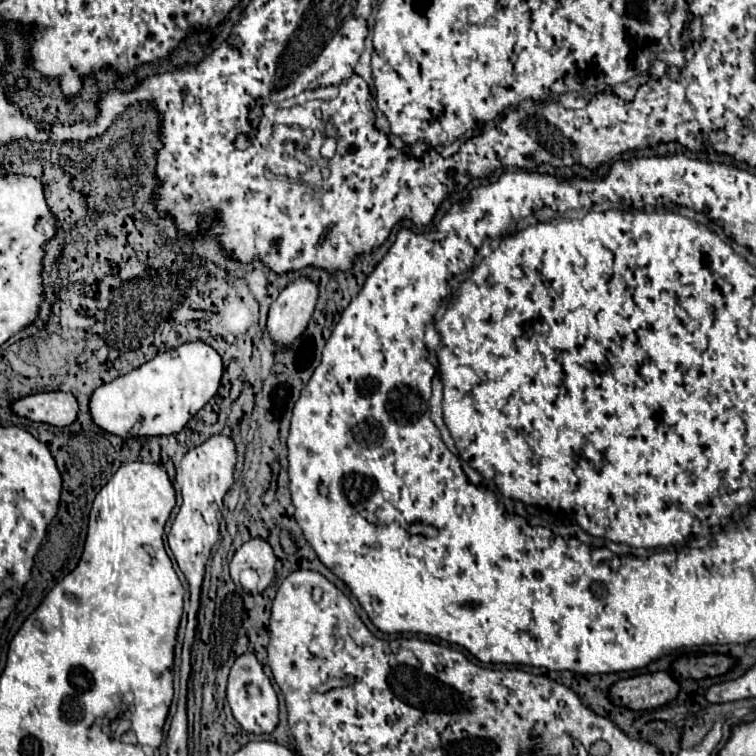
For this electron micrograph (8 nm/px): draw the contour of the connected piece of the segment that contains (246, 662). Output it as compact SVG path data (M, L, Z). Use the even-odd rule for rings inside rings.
M254 654L240 656L228 678L228 704L236 722L250 734L270 734L278 726L278 696Z

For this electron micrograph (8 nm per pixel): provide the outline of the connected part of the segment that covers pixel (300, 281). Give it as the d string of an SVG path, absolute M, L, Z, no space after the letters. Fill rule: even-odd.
M300 276L290 282L278 298L272 302L268 312L268 332L280 346L290 346L308 326L314 306L318 300L318 286Z

